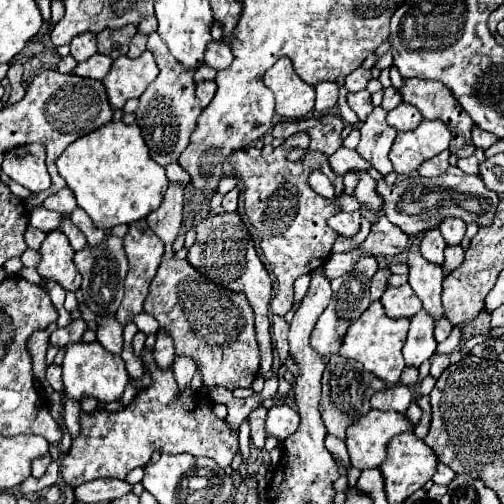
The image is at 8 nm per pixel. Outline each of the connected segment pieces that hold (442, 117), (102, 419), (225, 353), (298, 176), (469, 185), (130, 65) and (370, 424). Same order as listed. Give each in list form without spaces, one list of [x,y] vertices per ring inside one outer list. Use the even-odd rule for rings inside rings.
[[[405,79],[403,87],[399,87],[397,91],[399,91],[403,103],[409,103],[409,105],[417,107],[425,119],[439,119],[439,121],[443,121],[443,123],[449,127],[449,131],[451,131],[451,135],[453,135],[451,145],[449,145],[449,151],[451,151],[453,155],[457,155],[457,157],[469,157],[469,155],[473,155],[475,145],[473,145],[473,141],[471,141],[471,127],[473,127],[475,123],[471,121],[469,115],[465,115],[463,107],[455,101],[455,97],[453,97],[453,93],[449,91],[449,87],[445,87],[445,85],[439,83],[439,81]]]
[[[145,347],[141,359],[153,383],[147,389],[137,391],[135,399],[129,405],[119,407],[113,413],[101,407],[91,413],[81,411],[81,431],[77,437],[73,437],[71,449],[61,461],[61,477],[71,487],[99,477],[125,479],[125,475],[135,467],[145,467],[155,451],[211,457],[223,469],[229,467],[237,455],[237,433],[231,431],[227,421],[219,419],[213,413],[213,399],[209,395],[197,395],[191,385],[179,389],[173,369],[159,369],[155,363],[153,349]]]
[[[169,183],[161,207],[147,217],[153,233],[165,243],[165,255],[149,287],[143,309],[173,337],[175,353],[189,355],[197,363],[205,387],[223,385],[231,391],[237,387],[251,387],[259,371],[259,347],[253,329],[253,309],[247,303],[245,293],[235,293],[207,281],[187,259],[177,259],[171,249],[181,227],[183,187],[185,185],[181,183]]]
[[[297,133],[289,137],[281,147],[277,147],[267,157],[253,159],[245,151],[233,151],[229,159],[231,159],[235,175],[243,181],[245,213],[251,225],[259,233],[259,241],[261,241],[259,247],[277,281],[277,293],[271,299],[271,313],[285,317],[293,307],[295,279],[305,273],[313,273],[317,267],[321,267],[325,259],[329,259],[333,243],[337,239],[337,233],[327,227],[327,219],[339,213],[341,209],[333,205],[329,199],[317,195],[309,187],[307,177],[313,169],[325,173],[335,185],[335,197],[343,195],[343,177],[331,171],[327,155],[321,155],[309,149],[309,135],[305,133]],[[293,147],[305,149],[309,159],[305,157],[299,161],[289,161],[287,151]]]
[[[449,167],[439,177],[413,175],[393,185],[387,185],[385,179],[379,179],[377,195],[383,199],[383,215],[411,239],[429,225],[439,225],[447,217],[459,217],[465,223],[489,225],[499,203],[499,195],[489,191],[479,175],[467,175],[459,167]]]
[[[145,51],[137,59],[121,55],[119,59],[113,61],[109,73],[101,81],[107,91],[109,105],[113,109],[123,109],[125,101],[131,97],[139,97],[157,77],[157,73],[159,69],[149,51]]]
[[[371,409],[367,415],[349,425],[345,445],[351,467],[379,467],[387,455],[387,443],[403,431],[413,431],[413,425],[403,413]]]

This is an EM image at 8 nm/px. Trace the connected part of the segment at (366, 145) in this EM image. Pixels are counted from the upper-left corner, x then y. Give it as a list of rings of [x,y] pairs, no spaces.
[[[375,107],[371,111],[361,127],[361,141],[357,145],[357,153],[365,161],[369,161],[381,175],[393,171],[393,165],[389,161],[389,149],[397,135],[397,131],[387,125],[385,115],[387,111],[383,107]]]

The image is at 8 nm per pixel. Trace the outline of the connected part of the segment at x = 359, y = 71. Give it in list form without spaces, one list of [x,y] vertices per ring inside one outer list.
[[[357,67],[355,71],[351,71],[347,77],[345,77],[345,87],[349,91],[361,91],[367,87],[371,79],[371,69],[363,69],[363,67]]]

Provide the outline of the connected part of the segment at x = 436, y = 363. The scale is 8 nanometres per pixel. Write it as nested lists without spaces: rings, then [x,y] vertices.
[[[433,355],[431,357],[431,375],[437,379],[449,367],[449,355]]]

